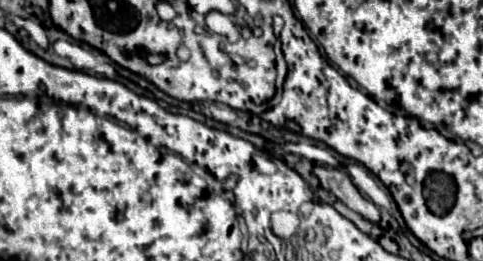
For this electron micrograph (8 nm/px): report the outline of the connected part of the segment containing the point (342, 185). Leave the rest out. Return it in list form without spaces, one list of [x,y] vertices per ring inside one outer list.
[[[314,166],[312,172],[319,178],[319,182],[321,182],[321,186],[325,190],[329,190],[331,194],[335,194],[353,212],[361,214],[363,218],[367,218],[373,224],[381,220],[379,208],[371,200],[367,200],[365,196],[361,196],[361,192],[355,188],[355,184],[351,182],[349,174],[345,174],[343,169]]]

